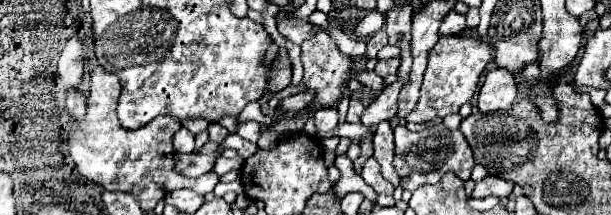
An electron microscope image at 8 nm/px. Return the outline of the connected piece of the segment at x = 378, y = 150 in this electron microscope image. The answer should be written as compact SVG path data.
M381 121L377 125L375 137L373 137L373 157L379 161L381 165L381 173L383 177L393 183L395 187L399 187L399 175L393 167L393 157L395 157L395 145L393 145L393 129L389 125L389 121Z

